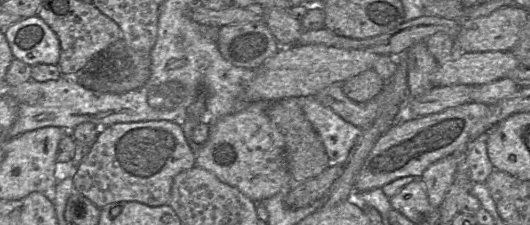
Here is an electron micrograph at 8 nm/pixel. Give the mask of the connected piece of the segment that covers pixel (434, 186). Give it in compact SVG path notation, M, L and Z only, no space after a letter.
M459 153L452 154L430 165L422 174L421 180L433 206L440 208L461 161L462 157Z

